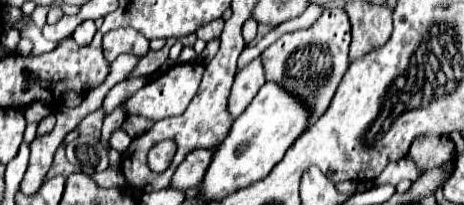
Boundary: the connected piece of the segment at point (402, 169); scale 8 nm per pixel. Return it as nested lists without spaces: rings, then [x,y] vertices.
[[[404,157],[404,159],[400,159],[400,161],[394,161],[394,163],[390,163],[384,171],[382,171],[382,175],[376,179],[376,185],[386,185],[386,183],[390,183],[390,185],[398,185],[400,181],[404,181],[404,179],[410,179],[410,181],[416,181],[418,179],[418,169],[416,169],[416,165],[410,161],[410,157]]]

